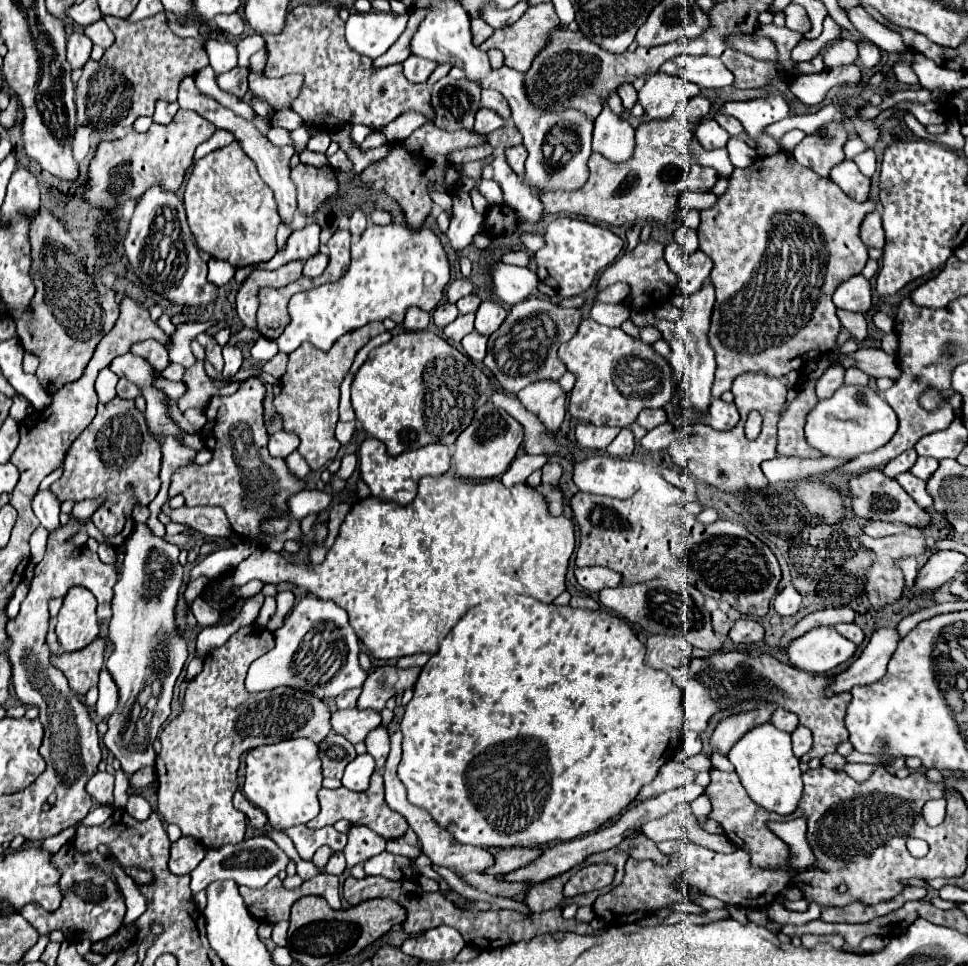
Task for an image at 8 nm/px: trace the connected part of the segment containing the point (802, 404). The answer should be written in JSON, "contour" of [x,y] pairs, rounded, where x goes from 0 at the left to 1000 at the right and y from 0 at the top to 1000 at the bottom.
{"contour":[[[833,393],[826,400],[824,410],[814,418],[814,422],[806,429],[804,437],[804,472],[820,472],[820,474],[847,474],[845,466],[841,466],[831,449],[833,432],[837,424],[845,418],[841,408],[841,393]]]}

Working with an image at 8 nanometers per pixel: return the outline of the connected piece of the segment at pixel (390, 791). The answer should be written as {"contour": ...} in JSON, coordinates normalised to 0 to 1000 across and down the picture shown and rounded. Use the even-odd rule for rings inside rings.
{"contour":[[[407,758],[407,760],[403,762],[403,766],[405,766],[405,776],[403,776],[403,783],[401,783],[399,793],[397,793],[399,830],[401,830],[401,834],[403,834],[405,839],[413,841],[413,843],[421,849],[424,857],[432,863],[432,870],[434,870],[434,874],[436,874],[436,878],[438,878],[438,884],[446,890],[446,894],[465,899],[467,903],[471,903],[473,907],[477,907],[479,913],[483,913],[486,917],[490,917],[490,919],[494,919],[494,921],[504,923],[506,928],[523,928],[523,930],[529,930],[529,928],[533,928],[535,923],[541,923],[541,919],[543,919],[541,915],[525,915],[525,913],[519,913],[517,909],[498,905],[500,899],[504,899],[504,896],[510,892],[510,888],[508,888],[508,884],[506,884],[504,880],[494,878],[494,876],[486,876],[486,874],[475,874],[475,872],[471,872],[467,863],[463,863],[463,861],[461,861],[459,857],[455,857],[452,853],[448,853],[448,849],[444,847],[444,843],[440,843],[440,839],[436,839],[436,836],[424,832],[424,830],[419,828],[419,816],[417,816],[417,812],[413,810],[413,805],[411,805],[411,801],[409,801],[409,795],[411,795],[413,785],[415,785],[415,772],[413,772],[413,768],[415,768],[415,758]]]}

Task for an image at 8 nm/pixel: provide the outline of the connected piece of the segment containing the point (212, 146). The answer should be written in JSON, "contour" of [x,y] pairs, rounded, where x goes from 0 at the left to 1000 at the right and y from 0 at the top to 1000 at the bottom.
{"contour":[[[223,135],[217,145],[209,147],[209,149],[202,153],[200,166],[207,166],[207,164],[213,161],[215,157],[219,157],[219,155],[223,155],[223,153],[229,153],[229,151],[233,151],[233,149],[238,149],[238,147],[240,147],[240,141],[238,141],[236,135]]]}

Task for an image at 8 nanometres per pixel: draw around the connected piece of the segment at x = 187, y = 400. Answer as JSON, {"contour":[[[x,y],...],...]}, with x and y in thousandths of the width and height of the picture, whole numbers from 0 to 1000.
{"contour":[[[202,352],[198,354],[198,364],[202,369],[202,377],[190,385],[190,393],[188,395],[192,398],[192,408],[184,414],[184,422],[187,427],[195,422],[211,423],[215,418],[215,412],[242,408],[246,404],[246,400],[248,400],[246,395],[244,398],[236,398],[231,402],[221,400],[217,389],[211,383],[211,373],[213,373],[211,362]]]}

